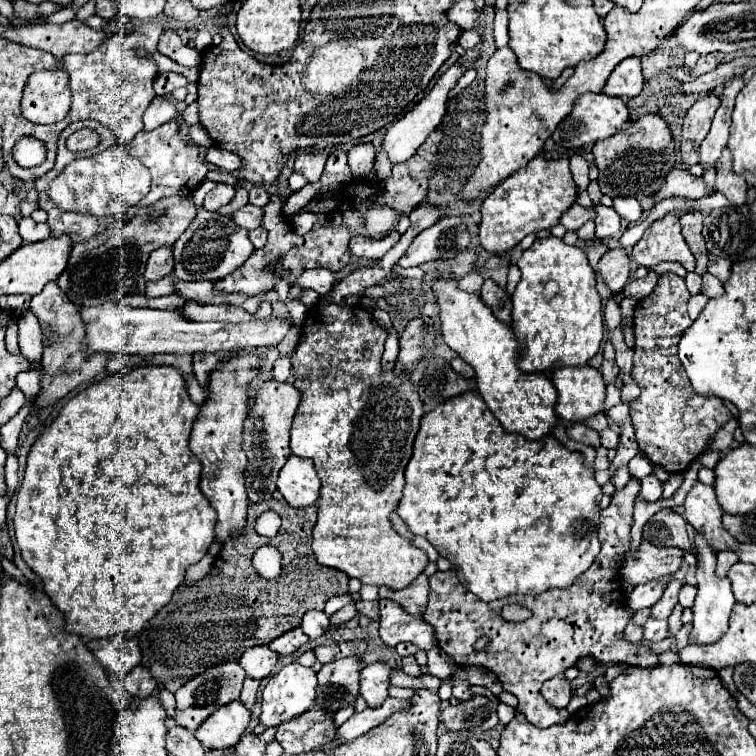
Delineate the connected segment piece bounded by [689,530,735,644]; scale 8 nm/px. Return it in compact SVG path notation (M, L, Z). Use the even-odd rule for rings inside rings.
M695 530L695 548L697 548L697 572L695 572L695 576L697 576L699 594L697 594L695 604L691 608L693 610L693 630L691 630L689 642L691 644L713 644L725 634L725 628L729 626L727 620L729 620L729 614L733 610L735 596L731 592L729 578L717 578L717 574L715 574L717 552L713 552L713 548L707 544L705 536L699 530Z

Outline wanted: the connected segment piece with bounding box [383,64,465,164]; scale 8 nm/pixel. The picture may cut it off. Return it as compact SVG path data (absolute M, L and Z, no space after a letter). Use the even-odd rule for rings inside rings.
M453 64L453 66L435 82L435 86L431 88L431 92L429 92L423 100L419 100L401 120L393 122L393 124L387 128L383 148L387 150L389 160L391 160L393 164L399 164L399 162L409 160L409 158L413 156L413 152L417 152L417 148L425 142L425 138L429 136L429 132L435 130L435 128L441 124L441 120L443 120L443 116L445 116L445 110L447 110L449 90L455 88L455 84L457 84L457 80L463 76L463 72L465 72L465 70L463 70L461 64Z

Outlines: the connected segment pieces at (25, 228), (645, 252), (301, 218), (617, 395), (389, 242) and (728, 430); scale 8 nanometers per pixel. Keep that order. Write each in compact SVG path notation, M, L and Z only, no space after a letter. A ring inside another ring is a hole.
M23 218L19 222L19 234L25 242L39 242L51 236L51 230L47 224L37 224L31 218Z
M671 212L655 220L633 246L631 258L645 268L653 268L659 262L679 262L691 272L695 268L695 258L681 234L679 214Z
M304 212L301 214L295 214L292 217L293 230L300 236L305 235L312 228L316 222L329 222L328 217L321 213Z
M617 376L615 382L611 386L607 386L607 398L605 398L605 406L603 406L603 414L607 414L609 408L617 406L621 402L621 378Z
M391 232L389 236L375 240L369 236L353 236L349 242L349 250L351 254L355 254L357 258L367 258L367 260L379 260L381 256L385 256L385 252L389 252L389 248L393 248L393 244L397 244L401 236L397 232Z
M731 418L731 420L717 432L717 436L713 438L713 442L709 444L709 448L707 448L705 452L709 452L709 450L727 450L727 448L733 444L733 432L735 432L737 426L739 426L739 424L737 424L737 418Z

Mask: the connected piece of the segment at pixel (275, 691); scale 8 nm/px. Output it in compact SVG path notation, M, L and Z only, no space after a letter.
M291 662L283 666L275 676L269 678L267 686L263 688L263 700L261 700L261 716L259 722L267 728L279 726L283 722L289 722L303 712L311 710L315 704L315 686L317 686L317 676L311 668L305 668L297 662Z

